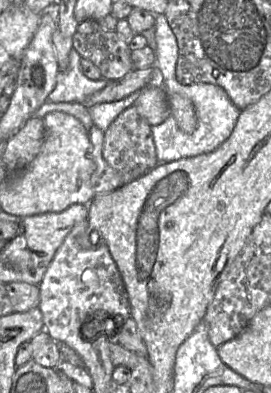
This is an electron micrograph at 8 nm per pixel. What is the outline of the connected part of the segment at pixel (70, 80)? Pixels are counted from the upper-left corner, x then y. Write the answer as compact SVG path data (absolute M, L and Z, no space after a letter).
M72 48L69 53L69 66L67 70L58 72L55 88L48 95L47 102L83 104L90 95L107 86L109 81L104 78L87 78L81 70L80 60L79 53Z

